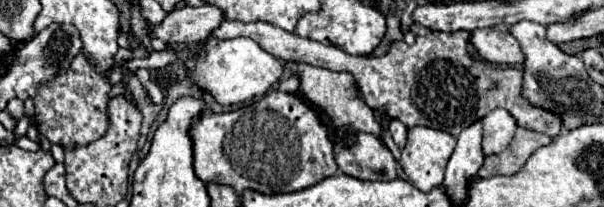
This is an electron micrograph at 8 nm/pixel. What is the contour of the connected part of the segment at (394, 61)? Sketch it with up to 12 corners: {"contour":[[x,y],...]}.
{"contour":[[227,22],[283,62],[347,70],[373,110],[453,136],[495,108],[555,138],[523,70],[469,54],[467,32],[349,56],[269,22]]}

